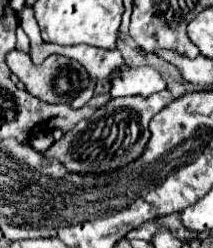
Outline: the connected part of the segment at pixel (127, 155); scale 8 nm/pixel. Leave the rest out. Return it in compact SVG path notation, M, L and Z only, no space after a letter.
M169 91L155 93L147 99L143 97L111 99L105 107L95 111L91 119L81 121L73 131L65 133L59 141L55 141L51 149L45 151L45 155L59 159L73 173L103 173L109 169L123 167L143 153L149 141L149 121L153 113L167 105L167 101L171 101Z

